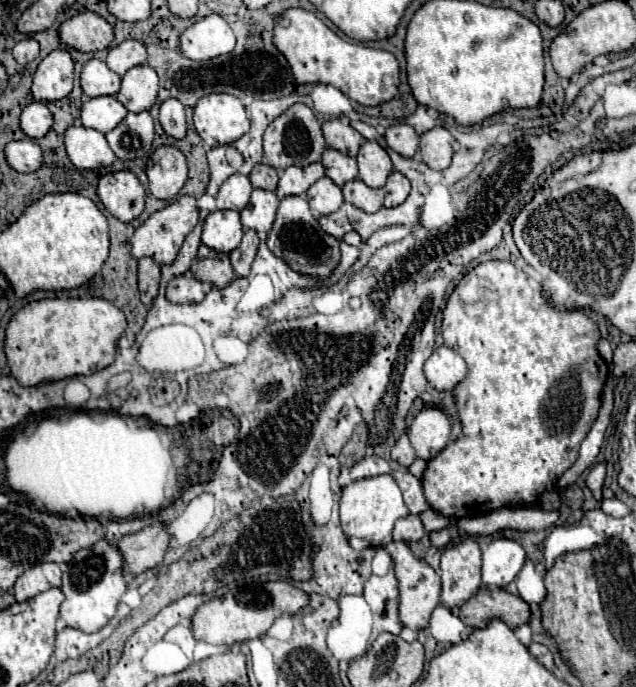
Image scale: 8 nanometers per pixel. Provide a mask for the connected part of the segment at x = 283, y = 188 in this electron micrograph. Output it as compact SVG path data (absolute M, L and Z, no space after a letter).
M320 162L310 164L306 168L290 166L290 168L286 168L286 170L280 172L280 182L278 182L276 194L278 194L278 198L302 196L322 176L324 176L324 166Z

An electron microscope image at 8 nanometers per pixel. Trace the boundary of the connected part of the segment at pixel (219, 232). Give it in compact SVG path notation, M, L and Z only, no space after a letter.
M218 210L208 214L204 222L202 242L218 250L222 254L230 254L242 240L242 224L240 224L240 212L236 210Z

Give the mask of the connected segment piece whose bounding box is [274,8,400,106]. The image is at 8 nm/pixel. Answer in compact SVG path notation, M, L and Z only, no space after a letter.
M286 10L274 26L274 44L286 56L298 84L332 84L364 106L378 106L398 94L400 68L394 54L340 38L308 10Z

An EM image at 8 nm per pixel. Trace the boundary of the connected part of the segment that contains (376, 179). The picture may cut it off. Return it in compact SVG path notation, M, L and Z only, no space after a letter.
M364 142L358 152L360 180L370 188L382 188L392 172L392 162L388 152L378 142Z

